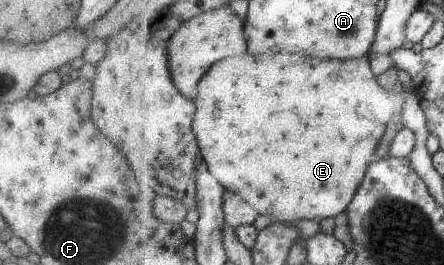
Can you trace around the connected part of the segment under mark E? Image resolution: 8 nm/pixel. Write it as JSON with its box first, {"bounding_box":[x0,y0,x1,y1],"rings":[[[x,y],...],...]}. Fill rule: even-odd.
{"bounding_box":[193,52,396,224],"rings":[[[247,52],[246,54],[231,56],[217,62],[208,71],[207,76],[200,81],[198,93],[199,97],[196,99],[198,113],[196,113],[196,125],[193,125],[193,129],[196,131],[201,155],[206,161],[210,172],[222,183],[228,193],[242,197],[258,210],[260,215],[286,224],[302,219],[320,222],[324,218],[334,217],[334,215],[338,216],[346,211],[359,191],[360,185],[363,184],[369,166],[375,161],[373,156],[376,149],[379,148],[379,144],[385,138],[390,119],[395,115],[396,111],[395,98],[392,97],[387,87],[375,75],[368,56],[340,61],[340,59],[333,58],[302,57],[300,54],[286,55],[285,52],[276,55],[276,57],[256,56]]]}

